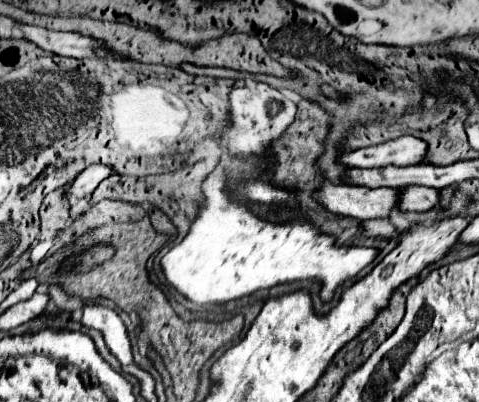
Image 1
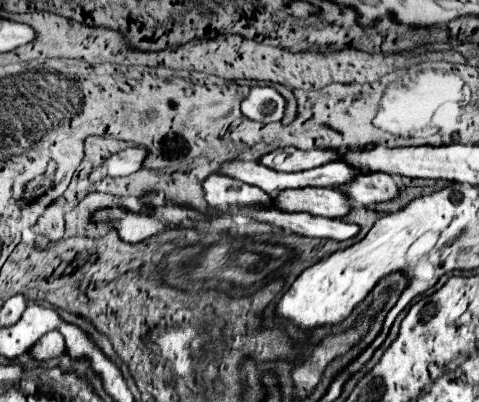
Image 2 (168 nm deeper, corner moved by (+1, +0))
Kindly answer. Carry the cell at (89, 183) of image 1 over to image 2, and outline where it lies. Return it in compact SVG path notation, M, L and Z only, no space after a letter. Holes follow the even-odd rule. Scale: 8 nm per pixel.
M131 146L117 154L111 154L105 158L103 166L107 166L107 176L129 176L141 168L141 162L145 158L145 150Z

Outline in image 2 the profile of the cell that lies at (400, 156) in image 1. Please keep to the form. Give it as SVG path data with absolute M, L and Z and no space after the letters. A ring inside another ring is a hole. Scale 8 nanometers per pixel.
M283 148L275 150L267 156L261 158L261 162L267 168L279 170L279 172L301 172L309 168L317 168L329 162L341 160L341 152L331 148L331 150L295 150L295 148Z

